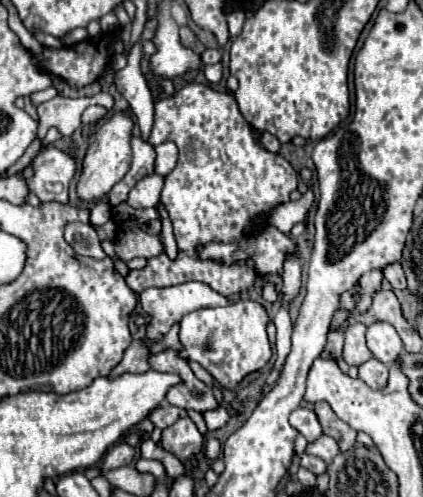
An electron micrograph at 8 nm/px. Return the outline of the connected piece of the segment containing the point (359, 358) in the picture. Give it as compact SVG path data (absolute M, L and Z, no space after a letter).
M352 324L346 330L346 342L344 342L344 362L348 366L362 366L364 362L368 362L372 358L372 352L366 348L364 342L364 332L366 326L362 324Z

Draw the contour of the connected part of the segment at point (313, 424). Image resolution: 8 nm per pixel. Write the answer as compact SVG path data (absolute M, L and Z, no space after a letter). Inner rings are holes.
M296 408L292 414L290 414L290 424L306 436L308 442L316 440L322 436L322 428L320 428L320 422L316 418L316 414L310 410L310 408Z

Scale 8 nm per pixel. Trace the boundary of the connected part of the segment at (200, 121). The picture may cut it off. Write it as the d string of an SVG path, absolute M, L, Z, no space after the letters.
M190 82L182 90L178 90L174 96L162 98L154 106L154 128L150 134L150 144L162 144L166 140L174 142L180 150L176 168L164 178L162 198L160 202L166 206L172 226L174 226L174 238L178 244L178 256L176 260L170 260L166 252L148 258L146 266L140 270L130 270L126 276L126 284L134 294L140 294L142 290L150 286L174 286L188 280L200 280L206 282L212 290L224 296L240 296L254 288L256 282L256 270L254 260L238 260L232 264L224 264L222 260L202 260L198 256L198 246L204 246L208 242L240 242L250 234L250 224L254 218L268 216L270 210L290 200L290 194L298 188L298 174L290 166L286 158L280 158L278 154L270 154L262 146L262 132L252 128L240 114L236 98L232 92L218 92L210 86Z

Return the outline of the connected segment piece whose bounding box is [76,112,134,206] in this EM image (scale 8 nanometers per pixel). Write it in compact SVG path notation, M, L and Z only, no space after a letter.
M122 112L114 114L100 130L98 130L98 142L94 146L88 148L86 156L84 156L84 164L82 164L82 172L76 184L76 196L88 206L92 202L98 202L98 198L104 198L110 188L124 178L126 170L130 168L130 158L132 158L132 150L130 150L130 136L132 136L132 126L134 122L130 118L126 118Z

